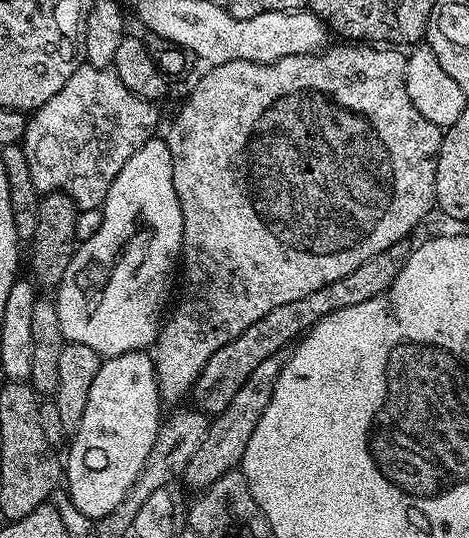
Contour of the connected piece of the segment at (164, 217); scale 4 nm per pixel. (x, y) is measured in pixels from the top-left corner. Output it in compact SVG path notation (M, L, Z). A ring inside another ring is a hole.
M153 136L130 156L130 160L126 160L122 172L118 172L114 184L110 184L102 209L104 215L102 224L98 224L98 232L77 245L70 268L66 268L54 291L54 301L65 343L86 344L86 348L94 348L101 359L106 359L131 350L147 351L155 343L165 313L164 293L168 290L168 277L178 266L184 231L182 204L178 192L174 192L174 168L170 148L163 137Z

